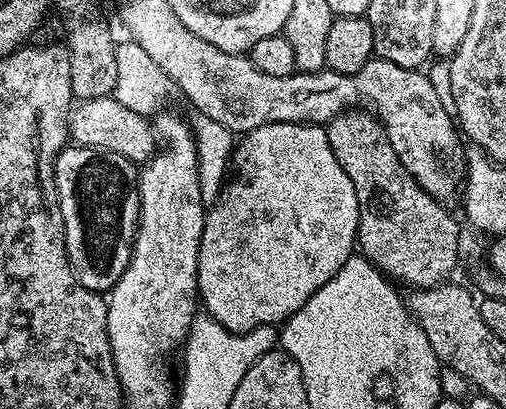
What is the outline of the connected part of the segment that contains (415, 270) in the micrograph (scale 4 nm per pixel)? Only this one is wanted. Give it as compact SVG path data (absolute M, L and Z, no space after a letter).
M348 109L333 117L326 124L329 145L333 149L333 157L349 173L349 181L353 181L353 189L357 189L357 205L359 206L359 233L357 247L371 265L382 275L396 284L408 283L411 289L438 287L448 282L459 263L459 223L447 212L448 208L439 203L401 165L385 129L379 124L379 118L367 109Z

